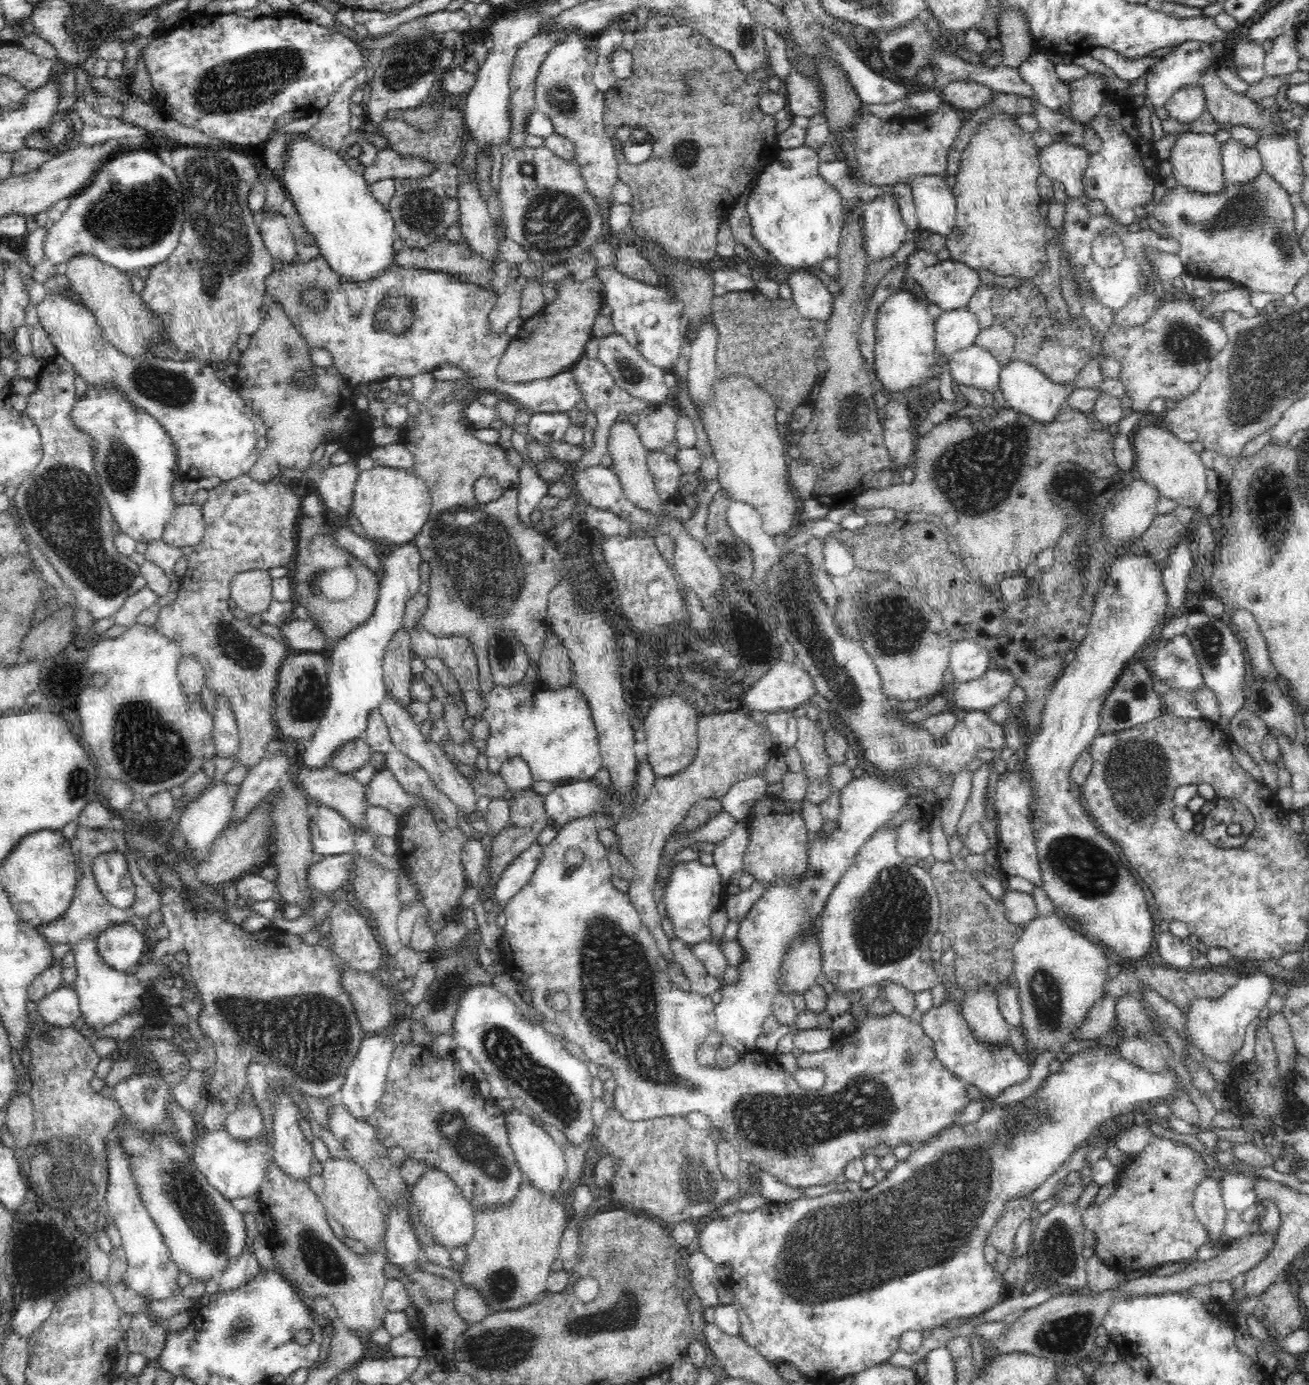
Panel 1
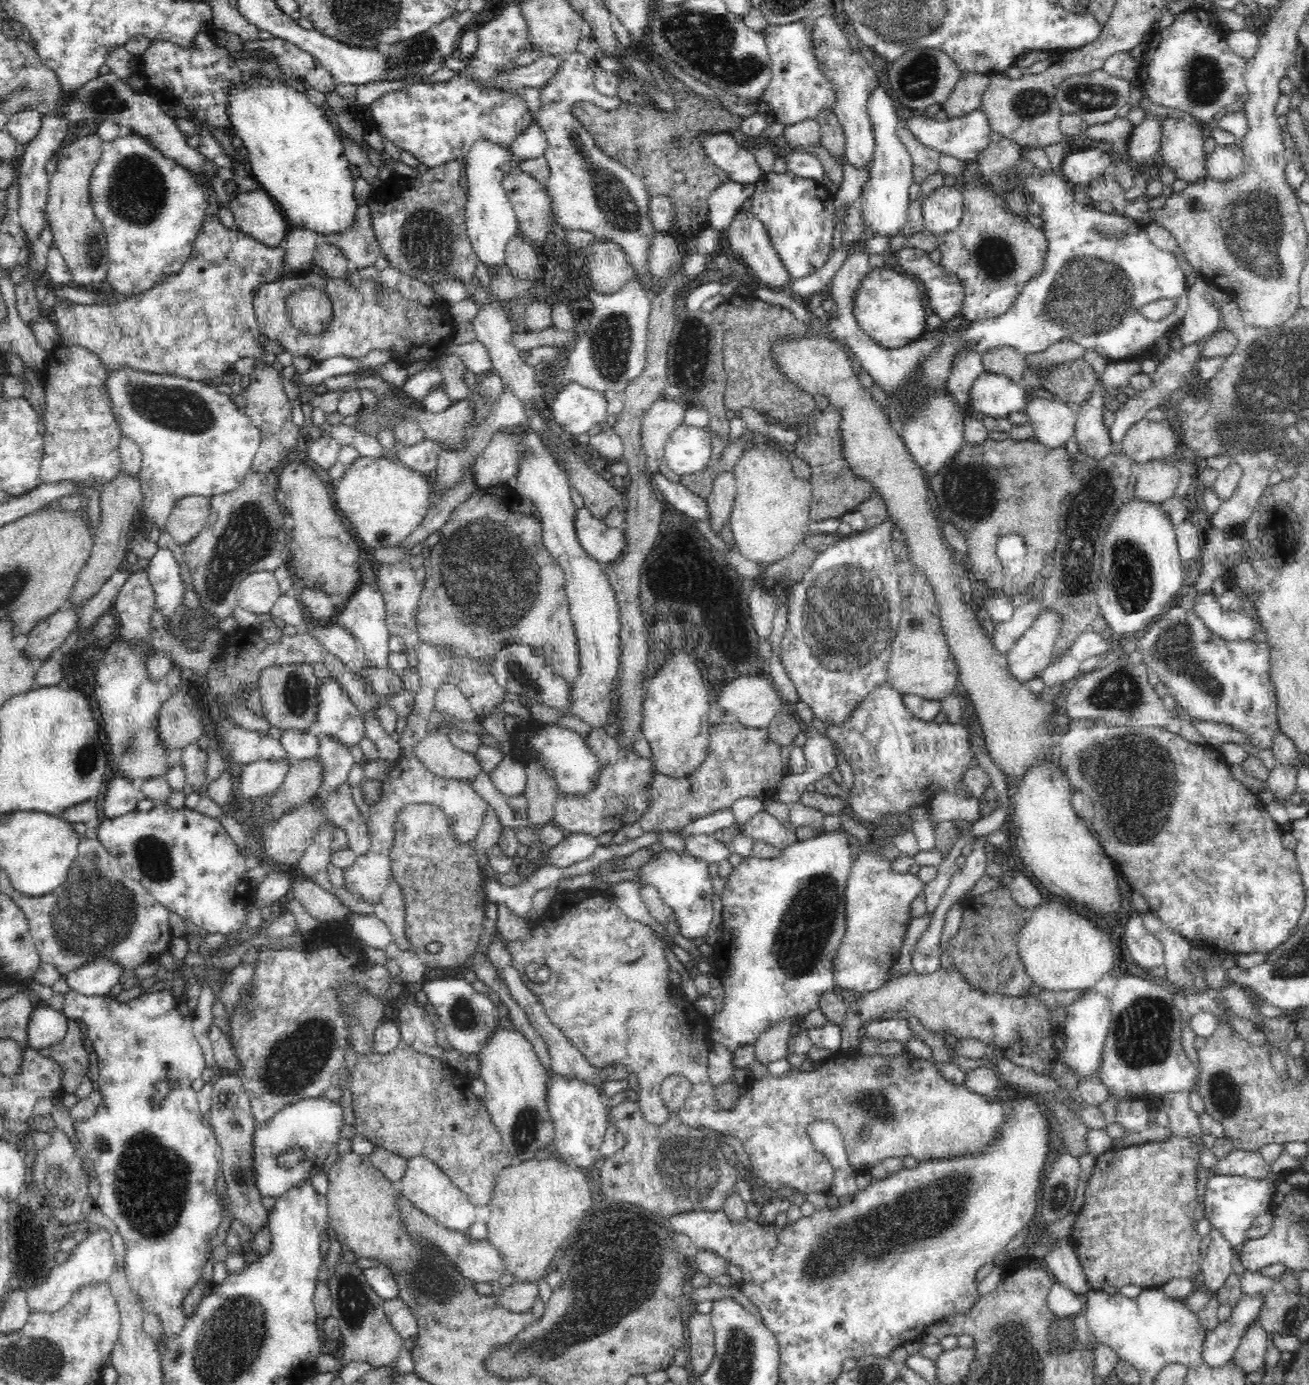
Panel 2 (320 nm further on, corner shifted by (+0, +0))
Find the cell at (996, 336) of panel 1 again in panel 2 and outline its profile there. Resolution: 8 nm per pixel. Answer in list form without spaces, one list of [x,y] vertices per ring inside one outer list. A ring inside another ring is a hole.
[[[1009,346],[992,348],[982,356],[983,370],[986,373],[1006,376],[1010,381],[1018,383],[1026,368],[1024,355],[1021,351]]]

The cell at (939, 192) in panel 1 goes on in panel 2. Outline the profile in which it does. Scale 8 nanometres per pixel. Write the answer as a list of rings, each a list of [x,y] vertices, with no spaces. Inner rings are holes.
[[[942,186],[922,198],[923,230],[940,235],[956,228],[962,220],[962,191],[958,186]]]

